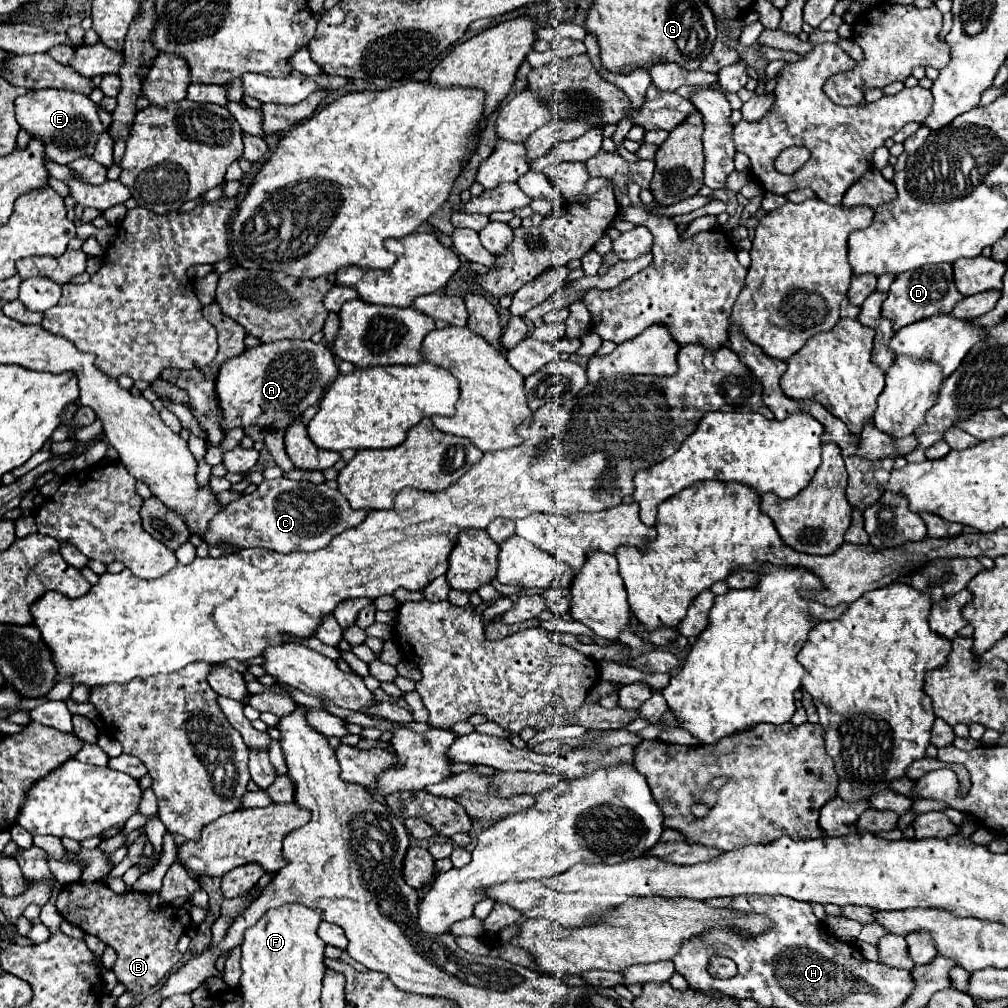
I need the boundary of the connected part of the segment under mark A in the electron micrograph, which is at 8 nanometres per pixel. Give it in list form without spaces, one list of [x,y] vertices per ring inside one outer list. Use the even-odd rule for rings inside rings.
[[[277,340],[269,344],[259,344],[257,348],[245,350],[241,356],[235,356],[221,364],[219,376],[217,376],[217,398],[219,406],[223,410],[223,428],[247,428],[247,426],[259,426],[265,430],[285,430],[289,422],[297,416],[301,416],[311,404],[315,404],[329,382],[333,382],[339,376],[335,358],[325,342],[311,342],[311,340]]]

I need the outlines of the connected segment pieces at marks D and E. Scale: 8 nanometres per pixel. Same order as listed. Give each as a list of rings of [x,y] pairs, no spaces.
[[[929,264],[917,270],[897,274],[895,282],[889,288],[889,296],[883,302],[881,316],[893,320],[893,328],[897,332],[907,324],[913,324],[913,322],[919,322],[919,320],[925,320],[937,314],[949,314],[961,298],[963,296],[957,292],[953,284],[951,264]]]
[[[29,90],[15,100],[15,118],[31,138],[43,142],[45,156],[57,164],[69,164],[79,156],[93,156],[101,132],[113,122],[113,116],[89,100],[89,96],[71,90]]]

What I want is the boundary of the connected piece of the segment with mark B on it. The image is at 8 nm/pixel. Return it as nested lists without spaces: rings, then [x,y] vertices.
[[[75,882],[63,886],[55,908],[69,924],[81,928],[85,934],[97,936],[105,946],[111,946],[117,952],[117,960],[111,970],[115,972],[117,982],[125,986],[125,992],[133,996],[155,988],[173,970],[173,966],[181,960],[177,942],[191,924],[191,916],[185,908],[167,904],[153,910],[147,894],[135,890],[117,894],[103,882]]]

